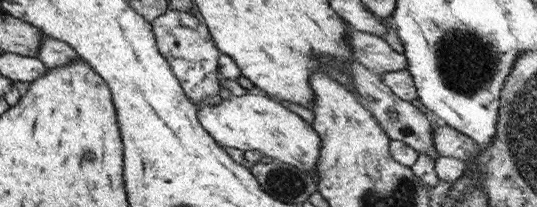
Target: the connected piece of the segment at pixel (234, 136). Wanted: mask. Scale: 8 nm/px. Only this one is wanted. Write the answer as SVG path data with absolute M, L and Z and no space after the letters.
M247 93L199 105L196 113L200 124L223 148L232 147L244 152L259 150L263 152L263 156L295 166L298 170L313 174L317 171L317 160L321 154L318 133L311 124L278 100L261 93Z

